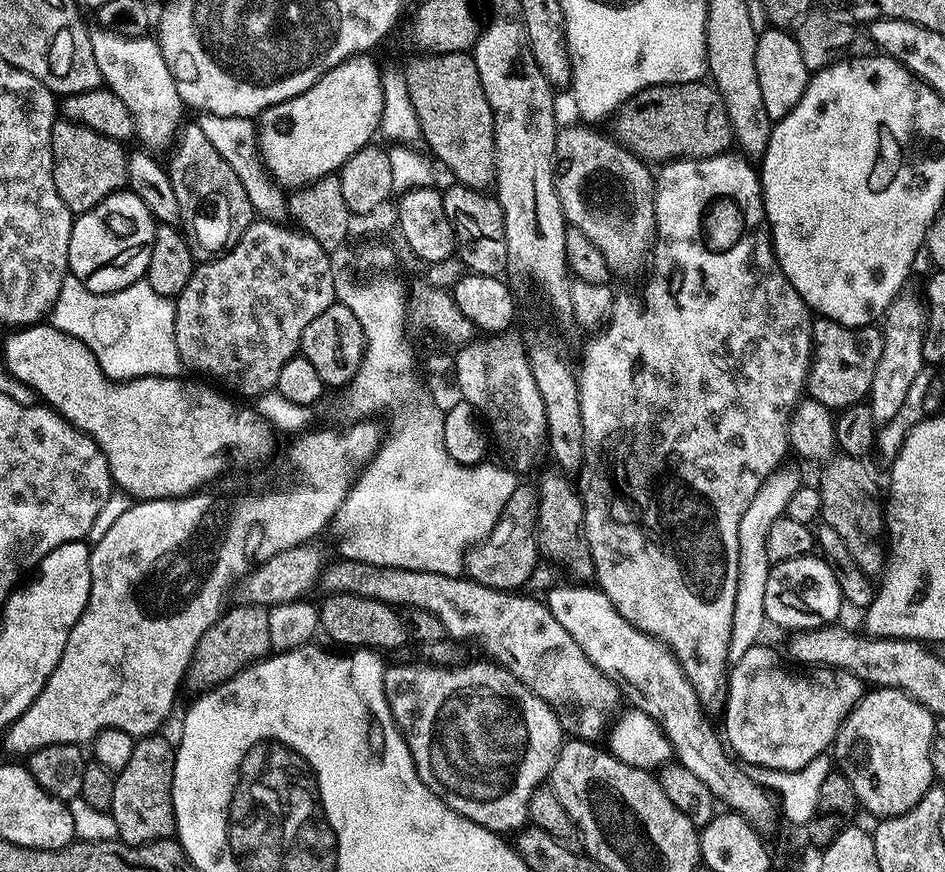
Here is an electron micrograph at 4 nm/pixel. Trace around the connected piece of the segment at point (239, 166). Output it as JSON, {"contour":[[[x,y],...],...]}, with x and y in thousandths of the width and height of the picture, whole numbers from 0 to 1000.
{"contour":[[[215,130],[210,138],[214,154],[226,166],[226,172],[239,181],[243,195],[252,200],[252,209],[256,209],[260,224],[268,234],[272,249],[296,255],[305,248],[305,232],[302,219],[289,209],[275,181],[275,166],[271,164],[271,142],[261,133],[232,133]]]}

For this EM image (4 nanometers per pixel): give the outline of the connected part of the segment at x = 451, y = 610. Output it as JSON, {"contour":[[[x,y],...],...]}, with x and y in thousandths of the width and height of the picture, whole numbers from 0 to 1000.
{"contour":[[[363,641],[360,647],[345,658],[345,665],[347,661],[348,667],[351,669],[351,679],[374,679],[376,683],[396,686],[400,690],[416,695],[442,695],[447,700],[455,700],[455,704],[462,706],[475,731],[479,729],[483,734],[509,734],[512,737],[512,748],[516,751],[513,753],[528,761],[540,773],[544,773],[548,782],[552,782],[565,797],[574,800],[574,805],[578,805],[584,812],[594,836],[602,845],[634,850],[634,844],[639,844],[657,820],[656,790],[641,773],[637,773],[637,768],[633,768],[633,764],[629,764],[629,759],[624,759],[624,755],[620,755],[620,750],[616,750],[616,741],[612,741],[612,736],[607,736],[607,732],[599,727],[599,722],[595,722],[595,713],[590,713],[586,704],[582,704],[579,692],[571,689],[570,693],[559,683],[550,683],[554,681],[547,681],[545,678],[532,679],[507,670],[490,659],[473,661],[424,651],[405,651],[385,647],[382,642]]]}

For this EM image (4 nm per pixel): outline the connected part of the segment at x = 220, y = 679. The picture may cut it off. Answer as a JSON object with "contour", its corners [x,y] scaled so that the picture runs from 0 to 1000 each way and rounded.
{"contour":[[[257,692],[251,697],[242,696],[234,702],[226,718],[222,718],[222,722],[218,722],[212,733],[197,776],[198,783],[203,783],[207,791],[219,791],[237,784],[244,775],[252,774],[256,767],[279,756],[289,747],[284,697],[278,693]]]}

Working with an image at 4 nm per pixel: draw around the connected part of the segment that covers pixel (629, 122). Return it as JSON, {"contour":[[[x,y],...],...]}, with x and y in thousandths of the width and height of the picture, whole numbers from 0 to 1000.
{"contour":[[[749,94],[685,101],[658,120],[651,138],[655,164],[683,186],[765,179],[777,165],[768,117],[764,107]]]}

